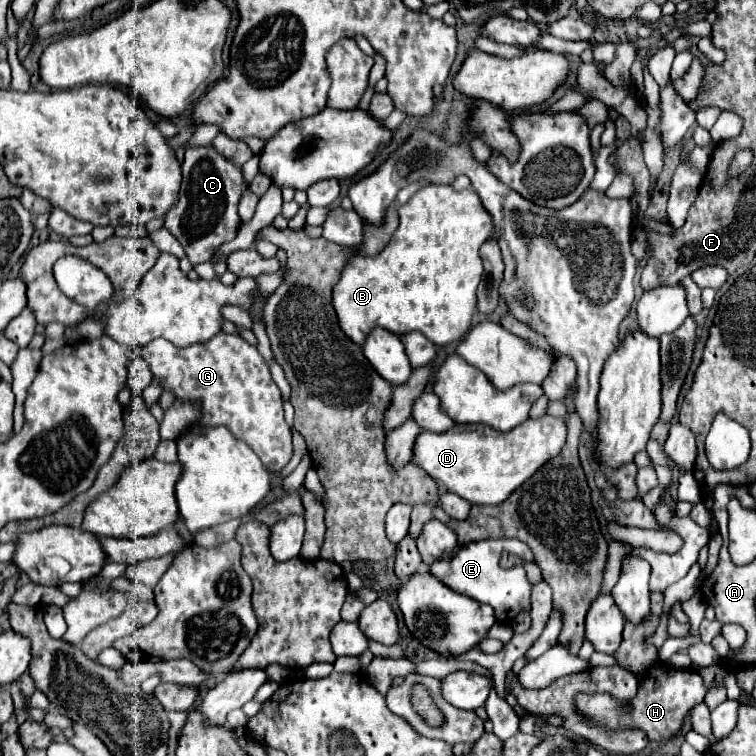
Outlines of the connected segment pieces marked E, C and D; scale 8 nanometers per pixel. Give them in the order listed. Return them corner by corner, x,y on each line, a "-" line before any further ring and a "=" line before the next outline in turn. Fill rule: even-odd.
486,539
486,541
474,541
470,545
460,547
450,559
436,561
430,565
430,573
438,577
444,585
454,589
456,593
462,593
470,599
476,599
480,603
488,603
496,611
496,621
508,623
512,621
520,611
530,609
530,589
532,583
526,577
526,571
522,567
502,569
500,567
500,555
502,551
510,551
518,557
528,557
530,547
518,539
=
212,145
186,149
184,163
182,163
182,183
180,183
180,191
178,191
178,203
166,213
166,223
164,225
170,229
170,233
174,233
174,237
178,237
178,241
184,247
192,265
210,261
214,251
222,243
232,241
236,237
236,233
240,229
238,201
240,201
240,195
244,193
244,189
246,189
246,181
244,181
244,175
242,175
242,167
228,161
=
542,415
528,419
512,431
496,431
488,425
454,425
450,433
418,435
414,463
420,465
438,485
478,505
498,505
528,481
544,463
560,455
566,443
566,417

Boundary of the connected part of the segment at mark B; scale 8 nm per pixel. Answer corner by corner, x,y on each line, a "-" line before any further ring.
426,185
424,189
416,191
412,199
398,209
398,213
402,219
400,227
378,255
358,255
344,265
340,281
332,291
332,305
338,325
358,347
364,345
374,327
388,329
394,335
420,331
438,347
460,341
468,333
472,313
476,309
476,287
482,277
478,249
486,239
492,237
492,217
486,213
480,197
472,189
454,191
450,185

